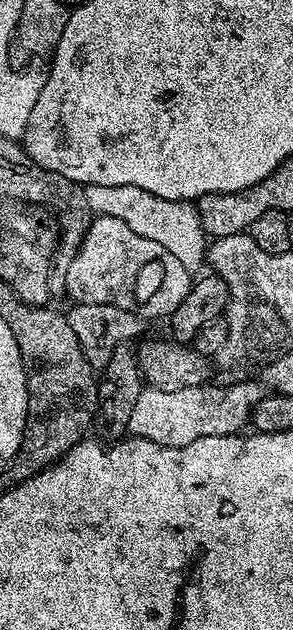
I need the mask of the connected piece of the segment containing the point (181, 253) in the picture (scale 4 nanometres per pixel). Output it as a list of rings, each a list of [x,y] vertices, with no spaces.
[[[127,185],[126,187],[87,186],[84,190],[88,206],[96,215],[114,215],[114,219],[122,219],[126,227],[138,231],[138,235],[146,235],[146,239],[154,239],[154,243],[162,243],[182,267],[189,271],[206,261],[206,234],[195,204],[190,201],[171,201],[158,199],[158,195],[150,195],[150,191],[142,191],[142,187]]]

